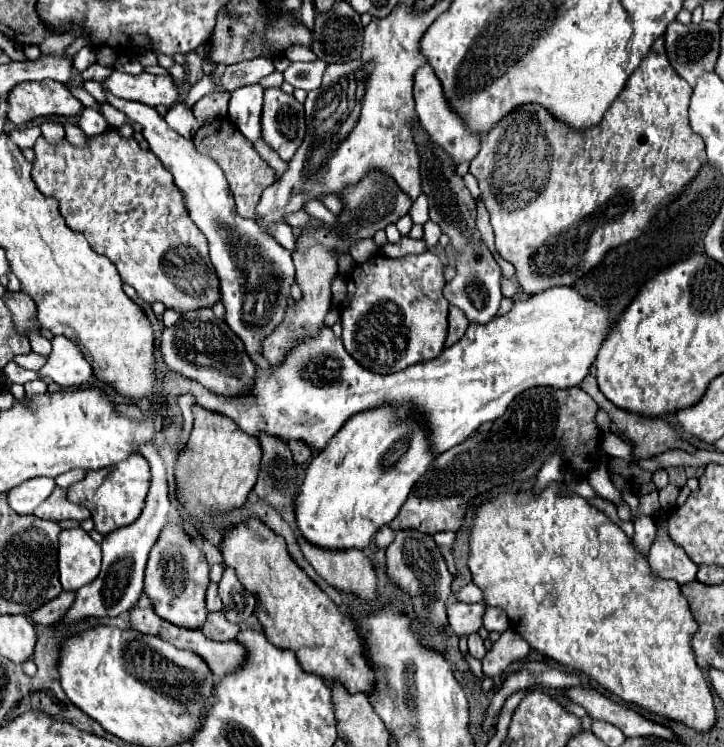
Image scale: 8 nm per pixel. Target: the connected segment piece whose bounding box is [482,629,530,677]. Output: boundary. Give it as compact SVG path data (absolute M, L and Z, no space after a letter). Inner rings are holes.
M506 629L482 659L482 671L486 677L498 677L506 671L506 667L512 661L524 659L528 651L530 651L530 645L518 631Z

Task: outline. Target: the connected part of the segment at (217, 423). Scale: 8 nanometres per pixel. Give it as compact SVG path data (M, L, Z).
M196 405L192 407L192 413L194 429L186 451L180 453L180 463L176 467L176 481L180 487L178 499L186 505L186 509L192 515L196 515L198 519L206 519L216 513L226 513L232 507L240 507L246 501L250 489L256 485L262 451L258 439L252 439L252 435L244 435L244 431L240 431L240 427L236 427L236 423L232 423L232 419L228 419L226 415L216 415L214 411L204 411L204 407Z

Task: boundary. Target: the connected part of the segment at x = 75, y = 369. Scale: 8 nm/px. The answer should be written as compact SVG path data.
M66 337L52 339L52 353L44 367L38 369L38 375L40 379L52 379L62 387L88 387L94 383L90 363L74 341Z

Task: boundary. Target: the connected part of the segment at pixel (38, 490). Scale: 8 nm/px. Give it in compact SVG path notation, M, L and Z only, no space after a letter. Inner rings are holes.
M40 477L40 479L24 481L12 491L8 491L8 505L20 515L32 513L52 493L54 487L56 487L54 479Z

